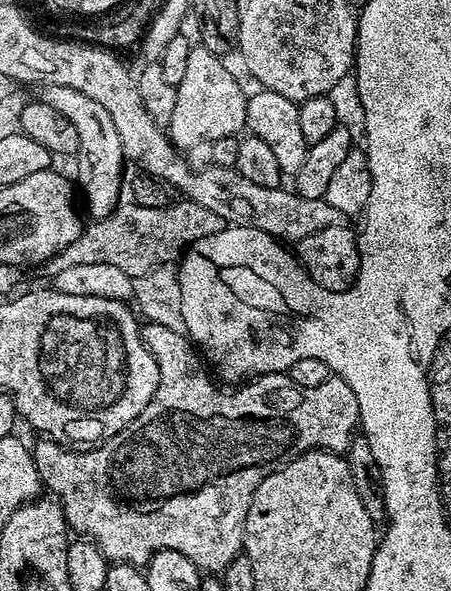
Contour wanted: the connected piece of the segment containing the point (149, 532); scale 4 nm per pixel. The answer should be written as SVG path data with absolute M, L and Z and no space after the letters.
M149 322L143 323L141 329L142 339L150 347L150 352L158 362L158 371L162 374L152 402L148 406L144 406L141 414L123 432L117 432L112 439L104 440L101 444L87 447L85 450L75 450L65 444L57 444L56 441L49 438L39 439L42 441L36 446L33 445L32 448L34 461L38 467L38 477L41 478L47 489L51 488L55 492L51 493L62 505L67 525L73 531L75 528L78 534L85 534L93 540L100 551L106 555L107 561L146 566L155 552L179 551L180 554L186 555L199 570L206 572L208 570L210 572L207 573L210 574L222 574L237 556L243 555L248 510L252 506L252 498L256 494L260 482L264 482L264 478L268 478L276 469L292 462L297 456L303 456L306 452L322 449L342 454L349 448L350 443L354 441L356 429L359 427L356 394L352 394L352 386L348 386L348 382L344 382L341 376L331 375L330 379L325 380L320 386L305 388L304 386L296 386L296 382L289 374L267 374L235 387L238 388L235 392L225 392L224 389L217 388L210 381L209 374L202 369L203 361L200 359L199 349L195 347L185 331Z

